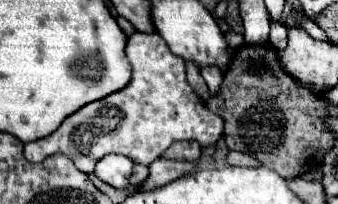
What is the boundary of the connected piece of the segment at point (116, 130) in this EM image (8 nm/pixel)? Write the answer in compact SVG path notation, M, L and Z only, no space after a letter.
M134 33L128 37L126 57L132 65L130 83L72 113L52 135L24 145L24 157L30 163L44 161L48 155L64 153L82 173L92 173L98 159L110 153L126 155L134 163L150 165L162 151L176 141L198 141L200 147L216 145L224 123L210 113L192 91L184 73L184 59L172 55L158 33Z

